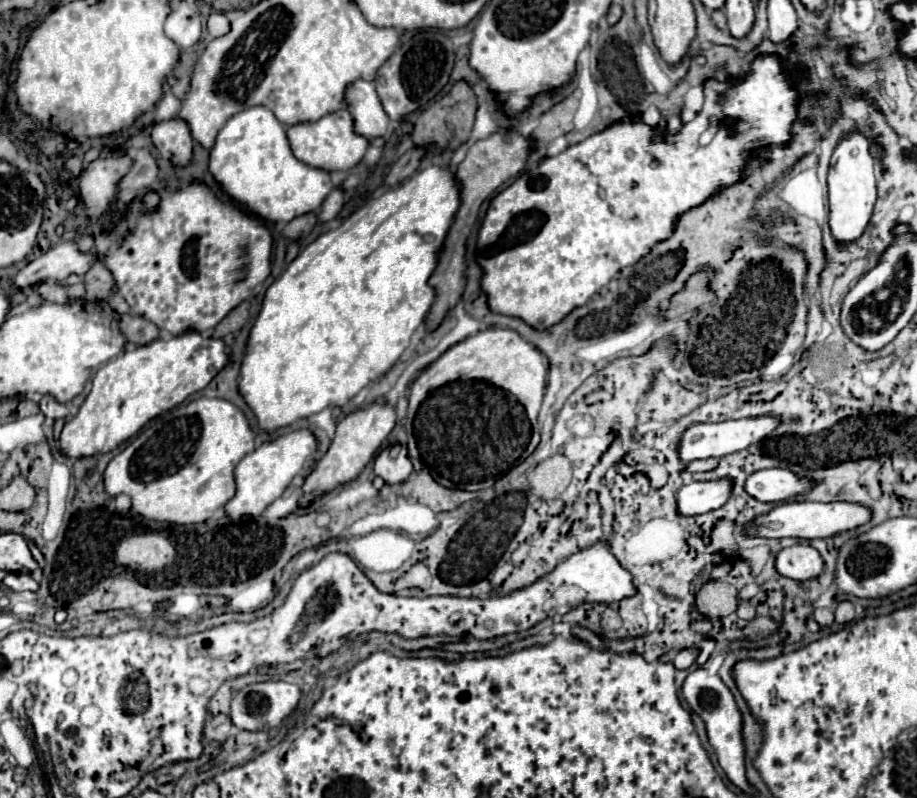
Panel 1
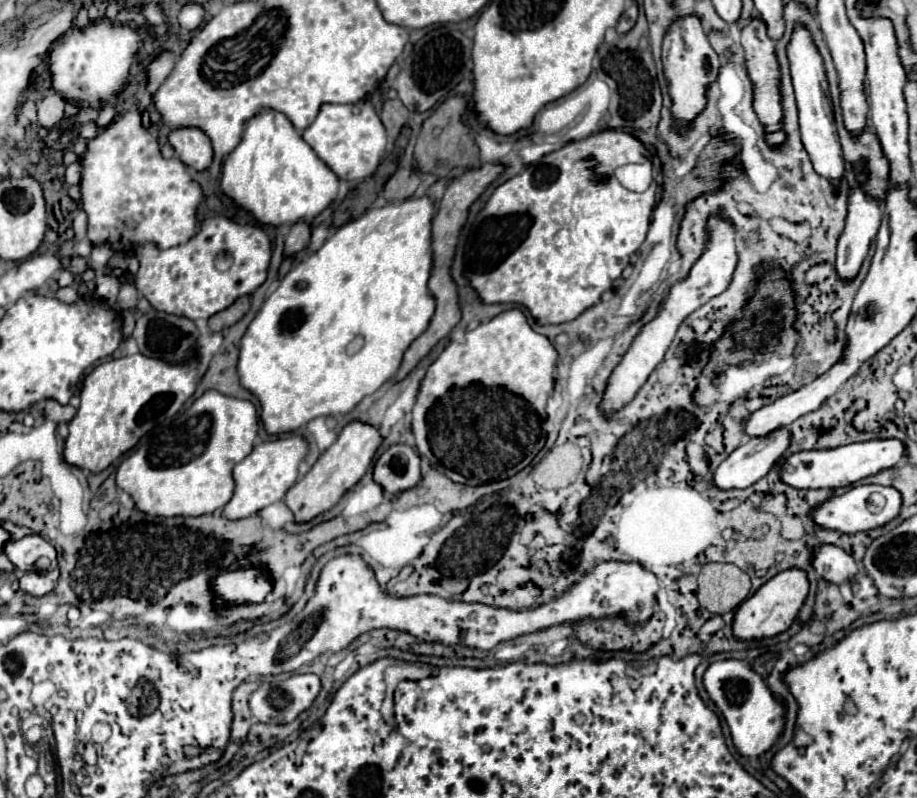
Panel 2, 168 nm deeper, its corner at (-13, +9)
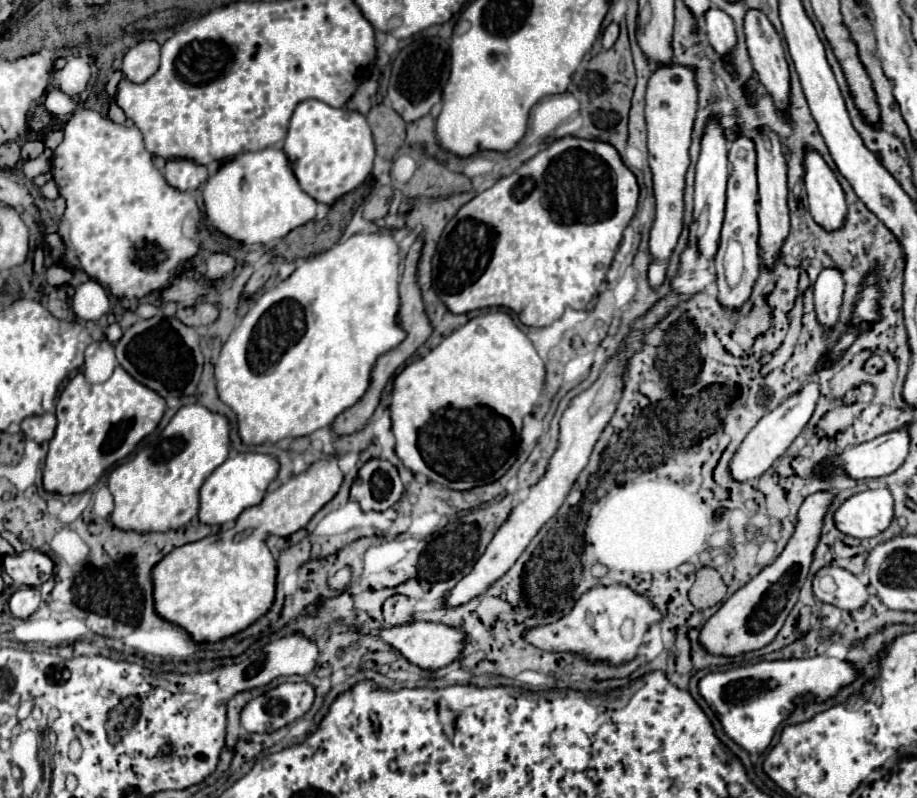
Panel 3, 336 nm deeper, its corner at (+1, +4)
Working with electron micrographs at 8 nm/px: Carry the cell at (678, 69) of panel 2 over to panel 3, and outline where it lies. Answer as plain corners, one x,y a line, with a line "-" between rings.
671,64
655,68
647,86
647,132
649,132
649,166
653,172
655,192
655,220
649,232
649,256
647,282
649,288
657,290
665,282
669,258
677,246
683,230
683,194
685,194
685,172
689,168
689,142
697,112
697,84
691,68

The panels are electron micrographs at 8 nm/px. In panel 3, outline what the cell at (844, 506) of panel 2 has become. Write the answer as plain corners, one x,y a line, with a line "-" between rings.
887,488
859,492
835,512
835,526
853,538
873,538
887,530
891,520
893,498

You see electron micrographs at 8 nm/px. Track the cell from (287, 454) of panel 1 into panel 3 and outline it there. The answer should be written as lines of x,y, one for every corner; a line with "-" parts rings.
245,452
235,454
227,458
219,468
213,470
213,474
203,482
199,492
199,520
209,526
223,526
229,522
235,522
237,516
251,506
257,506
271,480
275,480
279,470
279,464
269,454
257,454
257,452

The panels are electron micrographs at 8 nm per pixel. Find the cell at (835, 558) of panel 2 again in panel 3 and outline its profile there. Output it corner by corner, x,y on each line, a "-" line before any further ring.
827,566
817,572
813,578
813,592
817,600
841,610
861,608
869,600
867,586
863,586
857,576
837,566

